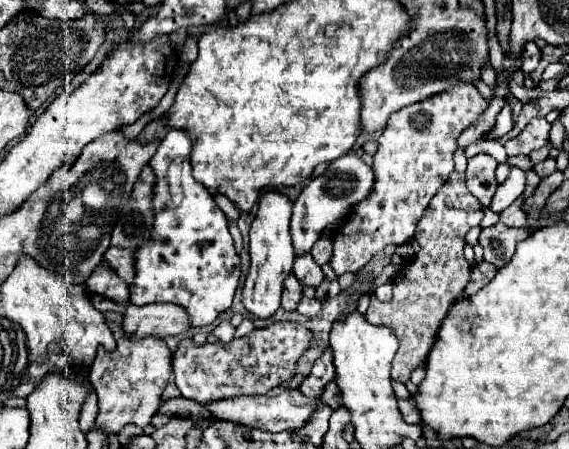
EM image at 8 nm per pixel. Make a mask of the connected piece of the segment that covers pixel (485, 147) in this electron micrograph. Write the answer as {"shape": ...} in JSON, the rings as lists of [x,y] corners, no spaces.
{"shape":[[[477,141],[465,149],[467,158],[472,158],[479,153],[486,153],[497,160],[498,163],[507,161],[507,154],[504,146],[498,141]]]}

